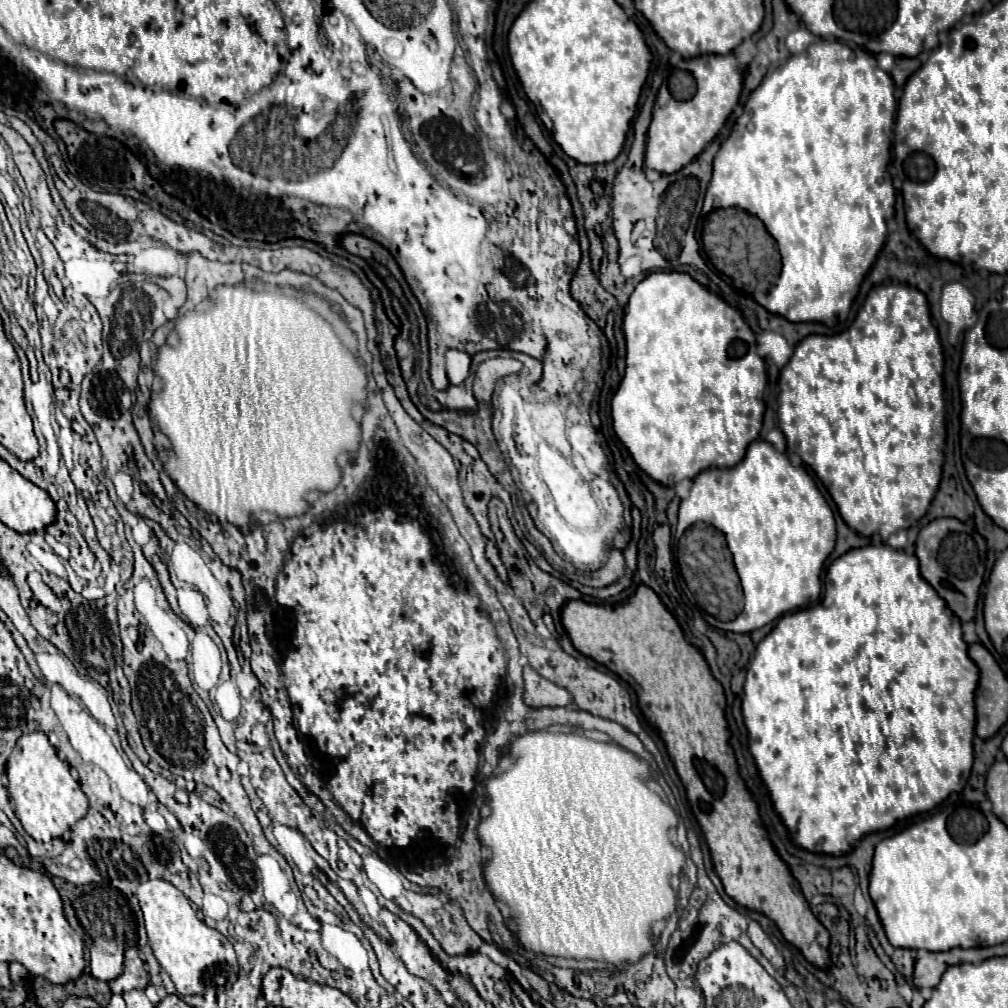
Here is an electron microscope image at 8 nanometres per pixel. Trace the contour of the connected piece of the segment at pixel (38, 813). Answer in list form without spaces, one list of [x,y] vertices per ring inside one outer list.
[[[32,732],[18,738],[8,758],[8,794],[14,802],[14,812],[24,830],[38,842],[62,836],[88,812],[88,798],[80,790],[80,784],[72,778],[68,762],[56,756],[54,746],[44,732]]]

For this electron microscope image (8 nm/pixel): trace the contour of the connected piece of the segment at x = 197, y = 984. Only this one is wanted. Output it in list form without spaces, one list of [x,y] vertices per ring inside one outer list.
[[[148,880],[138,886],[138,900],[146,920],[148,942],[156,960],[172,978],[178,994],[204,994],[208,984],[226,984],[226,944],[228,940],[208,928],[192,908],[190,900],[166,880]]]

